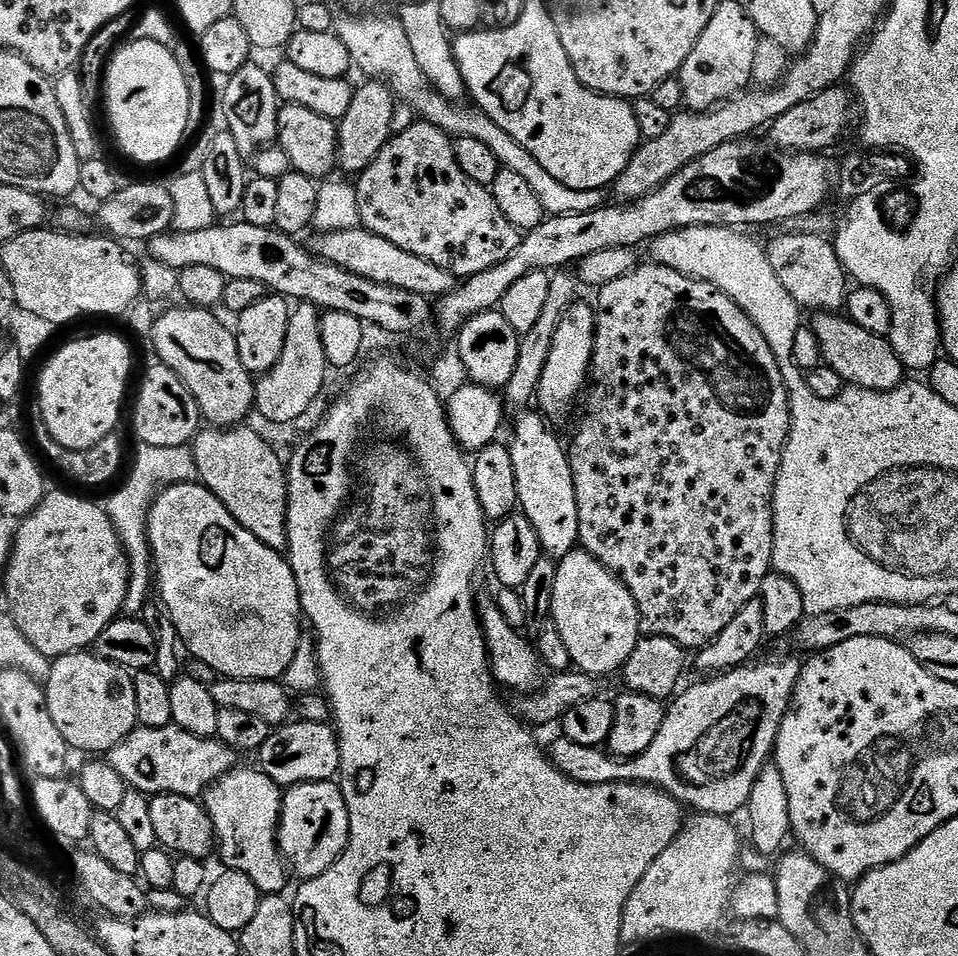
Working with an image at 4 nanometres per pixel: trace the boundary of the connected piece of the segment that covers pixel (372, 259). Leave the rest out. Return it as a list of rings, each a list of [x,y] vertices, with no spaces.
[[[362,226],[337,232],[321,232],[314,236],[310,243],[313,256],[362,278],[370,278],[370,282],[398,286],[398,290],[429,298],[450,294],[458,283],[457,276],[442,270],[442,266],[434,266],[434,262],[426,262],[426,258],[418,258],[418,254],[410,254],[402,250],[402,246],[394,246],[394,242],[386,242],[386,238],[367,232]]]

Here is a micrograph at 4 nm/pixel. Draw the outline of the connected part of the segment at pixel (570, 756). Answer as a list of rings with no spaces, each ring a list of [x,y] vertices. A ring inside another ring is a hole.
[[[799,659],[764,660],[761,664],[756,663],[749,662],[742,668],[733,668],[731,672],[704,678],[701,684],[696,684],[693,688],[685,687],[667,705],[662,730],[658,730],[658,738],[654,738],[654,742],[650,742],[650,746],[640,756],[621,758],[613,756],[603,747],[578,746],[578,742],[570,742],[560,736],[548,748],[549,760],[562,774],[566,774],[566,778],[574,782],[590,786],[650,784],[673,796],[682,806],[696,808],[692,810],[697,813],[735,817],[736,811],[740,812],[746,808],[759,772],[773,759],[778,730],[792,702],[802,667]]]

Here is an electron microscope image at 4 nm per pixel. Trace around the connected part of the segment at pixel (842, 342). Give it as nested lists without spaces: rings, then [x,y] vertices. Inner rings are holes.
[[[822,312],[811,317],[816,344],[824,355],[823,363],[844,379],[845,385],[869,388],[875,392],[889,392],[905,383],[906,369],[892,349],[891,339],[862,330],[844,314]]]

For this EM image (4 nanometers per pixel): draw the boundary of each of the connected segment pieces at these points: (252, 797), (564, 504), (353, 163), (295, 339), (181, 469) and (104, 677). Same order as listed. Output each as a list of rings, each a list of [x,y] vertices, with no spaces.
[[[237,766],[203,793],[202,803],[210,814],[216,831],[218,856],[224,859],[225,869],[241,872],[258,886],[261,894],[280,894],[284,889],[286,861],[280,855],[280,811],[284,792],[280,785],[261,772],[259,767]]]
[[[524,410],[517,416],[520,417],[512,428],[510,449],[517,479],[518,508],[530,518],[530,526],[534,526],[534,534],[538,534],[541,553],[548,558],[559,558],[577,551],[580,542],[574,474],[570,470],[565,445],[560,445],[559,438],[552,433],[548,425],[551,423],[536,410]]]
[[[371,78],[363,81],[361,88],[357,87],[352,93],[350,110],[338,121],[336,130],[336,162],[339,171],[352,172],[359,174],[378,158],[382,146],[391,140],[394,135],[392,123],[396,120],[396,108],[398,101],[393,96],[387,84],[383,80],[374,80]]]
[[[297,303],[288,314],[286,346],[282,346],[282,358],[269,372],[263,373],[255,381],[256,407],[264,420],[272,424],[292,424],[295,420],[304,420],[310,406],[321,399],[320,387],[324,384],[324,351],[320,337],[321,309],[313,304]]]
[[[139,443],[137,449],[134,468],[125,488],[116,491],[104,504],[105,512],[111,519],[116,533],[119,534],[120,544],[127,554],[129,580],[122,610],[128,616],[142,614],[140,612],[148,600],[150,590],[152,591],[154,566],[152,548],[149,546],[148,518],[154,500],[162,489],[170,485],[193,483],[198,478],[197,464],[194,462],[189,445],[156,447]]]
[[[92,650],[57,656],[51,664],[52,669],[48,672],[48,680],[46,679],[48,709],[50,718],[54,718],[54,726],[62,730],[62,738],[66,738],[69,749],[76,751],[77,748],[80,752],[92,752],[88,754],[107,754],[137,727],[134,676],[129,669],[119,668],[114,662],[103,660]]]

